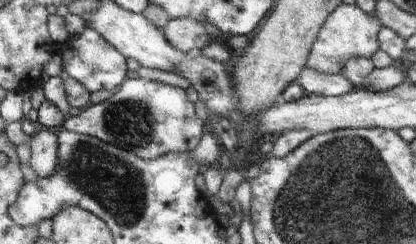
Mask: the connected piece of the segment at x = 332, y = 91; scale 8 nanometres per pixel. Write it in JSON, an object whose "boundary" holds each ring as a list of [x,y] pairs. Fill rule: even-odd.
{"boundary":[[[307,66],[296,81],[302,90],[312,95],[324,95],[327,97],[339,97],[348,94],[355,89],[353,84],[344,75],[325,75],[314,72]]]}

